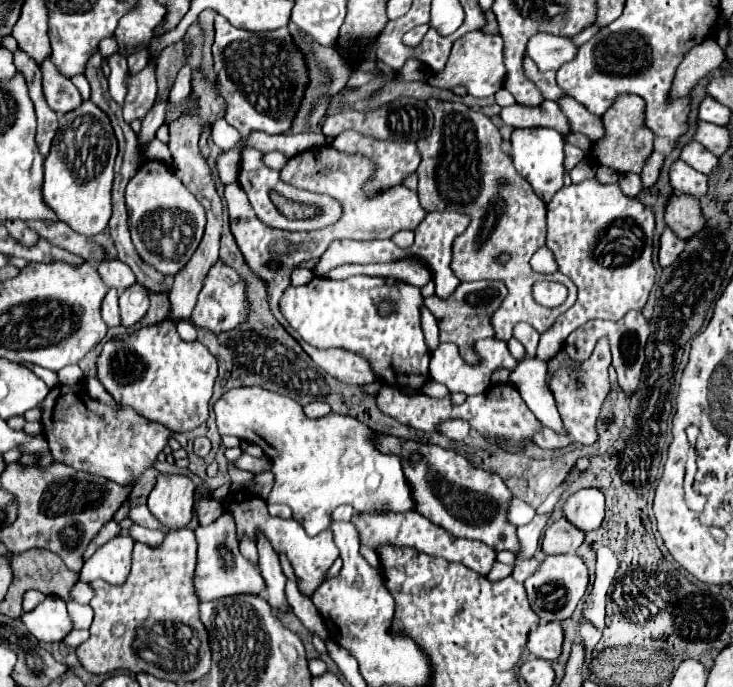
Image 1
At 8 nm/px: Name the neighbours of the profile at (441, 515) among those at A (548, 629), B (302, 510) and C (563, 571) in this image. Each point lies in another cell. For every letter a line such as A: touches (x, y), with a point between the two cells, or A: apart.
A: apart
B: touches (400, 463)
C: apart

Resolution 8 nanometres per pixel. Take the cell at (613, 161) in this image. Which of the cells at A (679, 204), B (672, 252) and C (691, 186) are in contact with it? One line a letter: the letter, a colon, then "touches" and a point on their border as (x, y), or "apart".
A: apart
B: apart
C: apart

